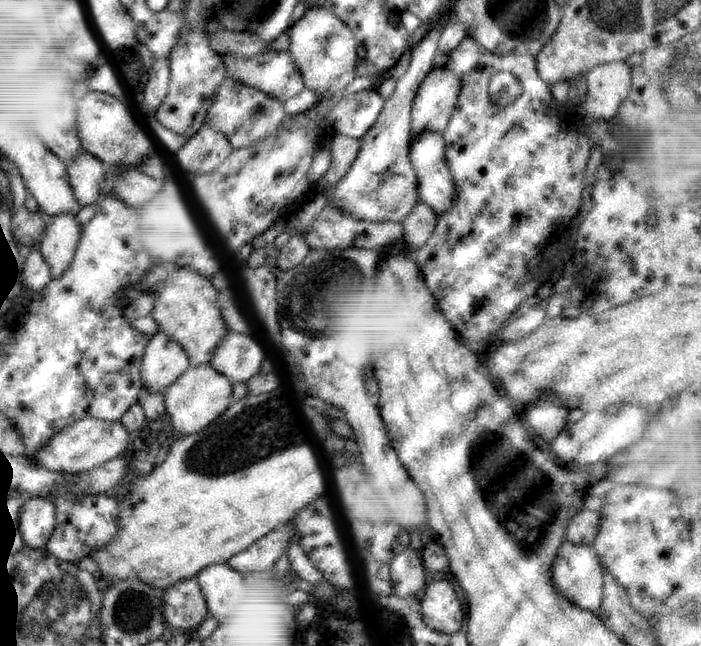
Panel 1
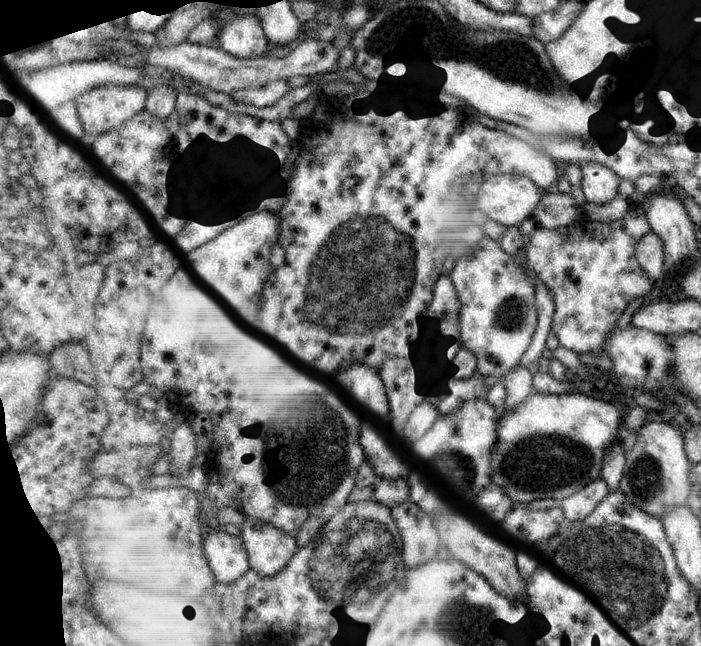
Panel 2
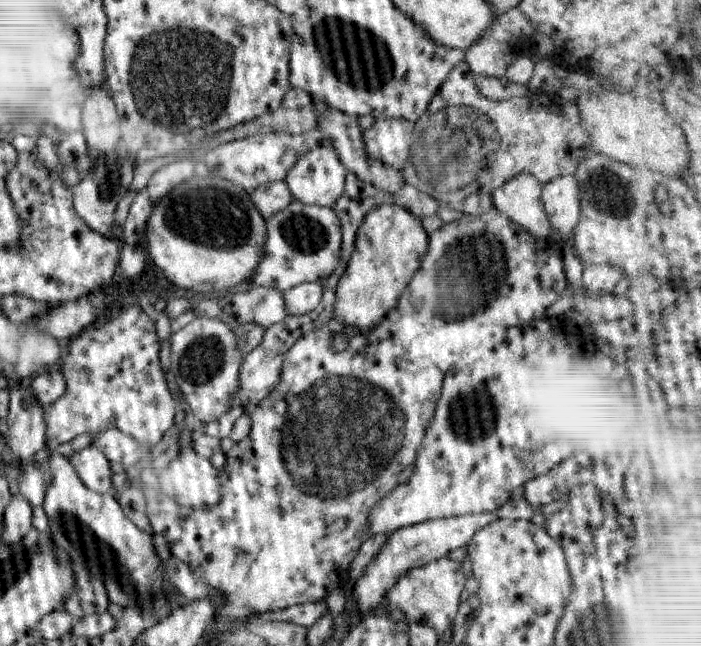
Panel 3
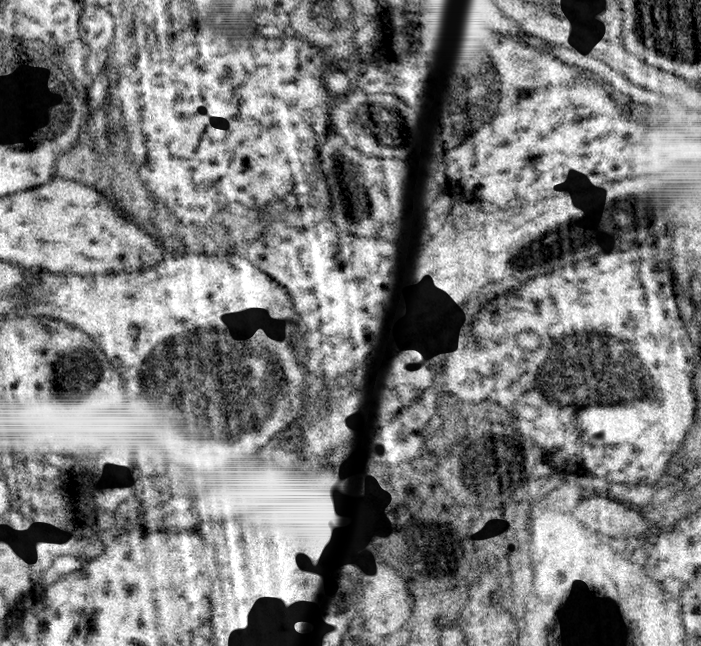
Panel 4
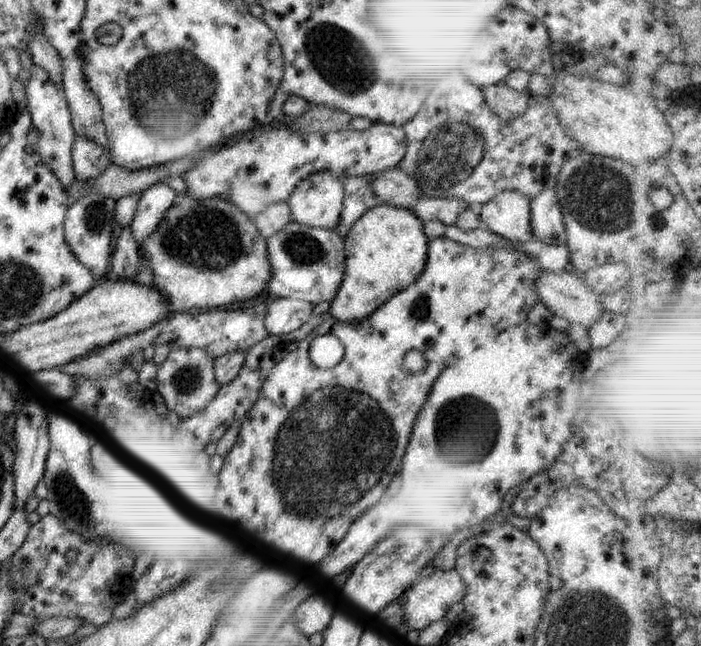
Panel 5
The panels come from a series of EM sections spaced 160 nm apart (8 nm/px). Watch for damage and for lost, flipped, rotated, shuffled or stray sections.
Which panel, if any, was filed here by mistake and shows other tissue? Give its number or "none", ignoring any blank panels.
4

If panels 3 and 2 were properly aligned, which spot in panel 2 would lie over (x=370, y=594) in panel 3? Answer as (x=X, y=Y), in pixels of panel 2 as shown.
(x=287, y=130)

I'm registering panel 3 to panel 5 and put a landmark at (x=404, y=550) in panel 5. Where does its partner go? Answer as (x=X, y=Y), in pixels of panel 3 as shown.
(x=416, y=534)

